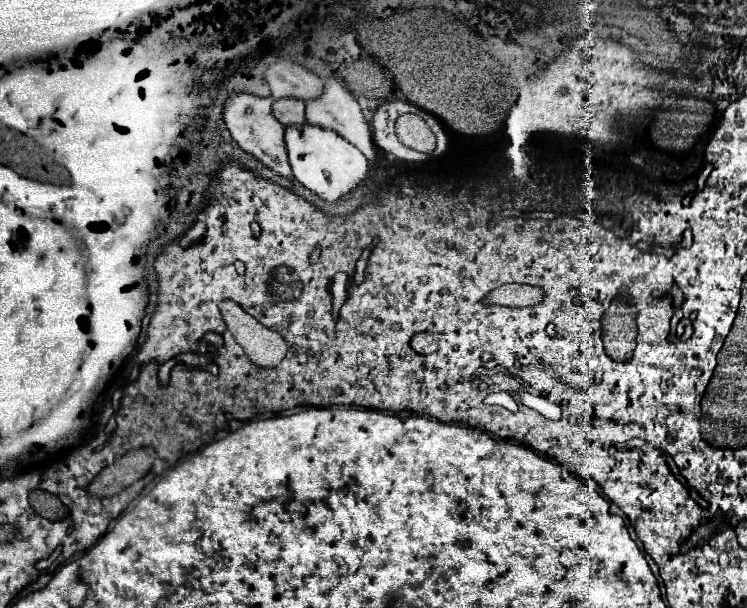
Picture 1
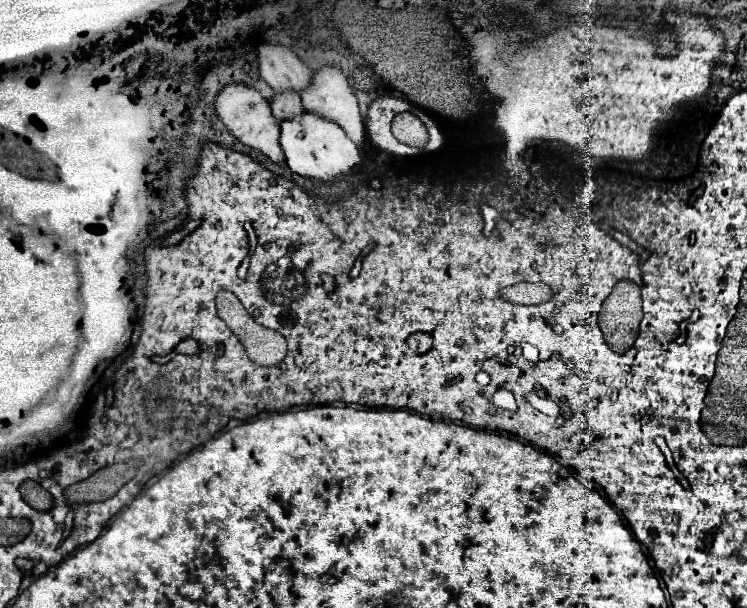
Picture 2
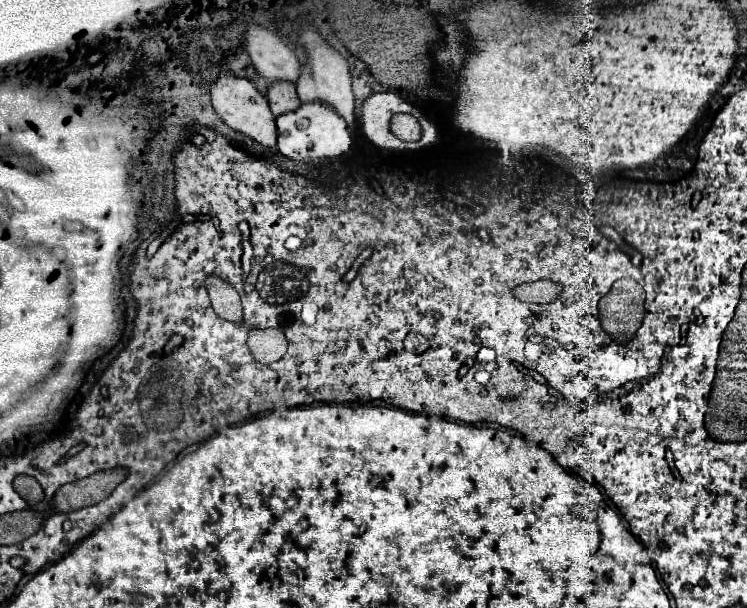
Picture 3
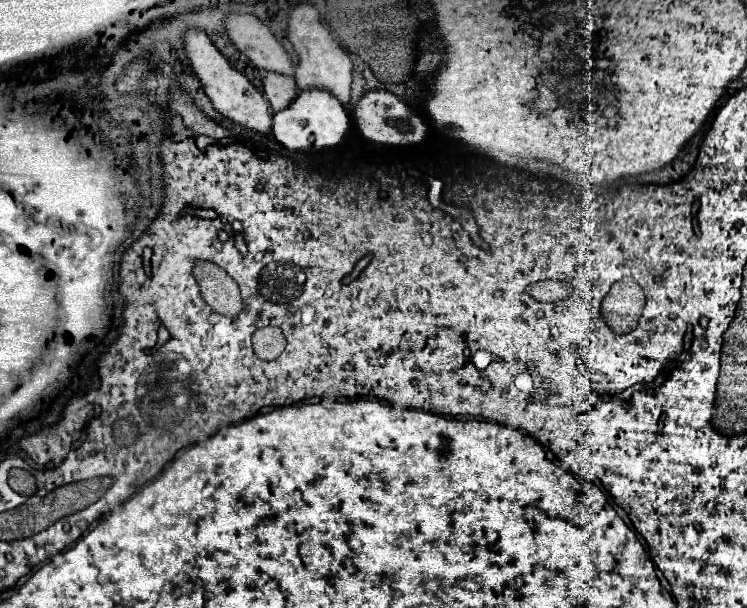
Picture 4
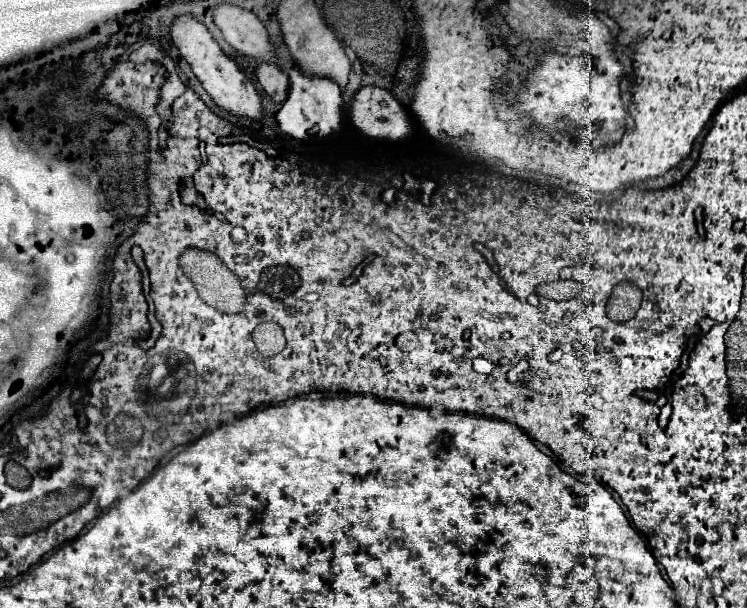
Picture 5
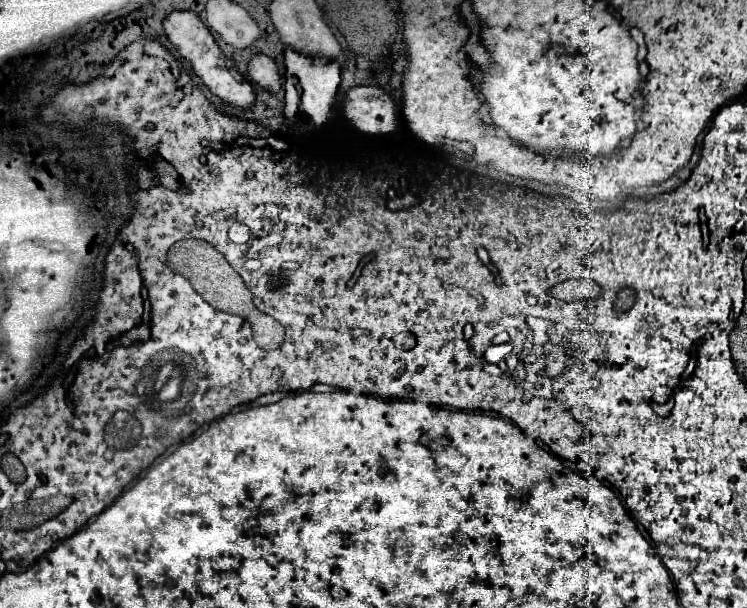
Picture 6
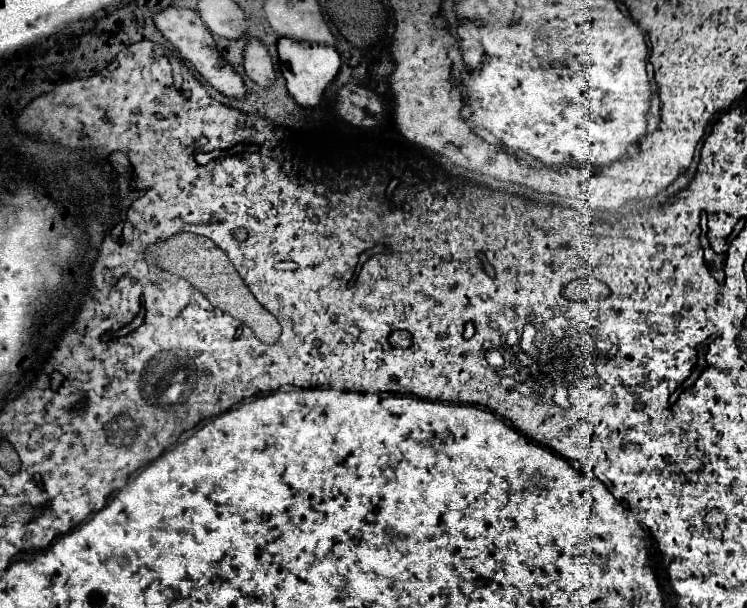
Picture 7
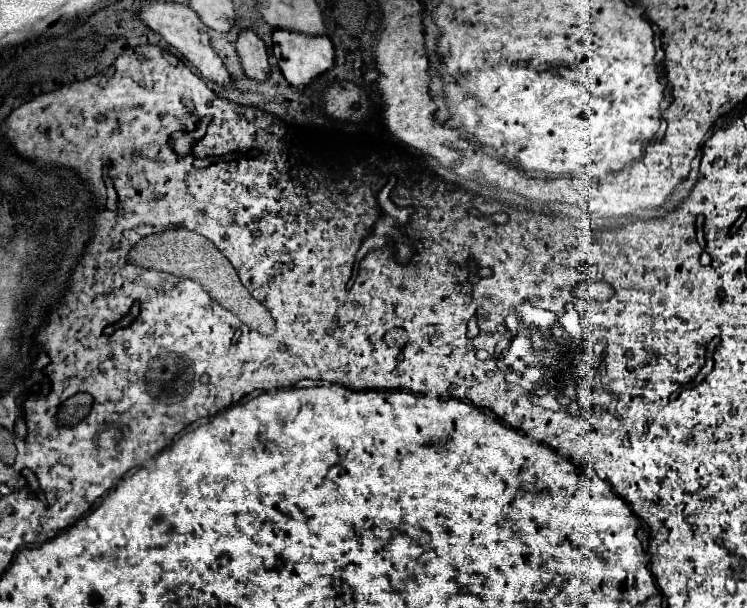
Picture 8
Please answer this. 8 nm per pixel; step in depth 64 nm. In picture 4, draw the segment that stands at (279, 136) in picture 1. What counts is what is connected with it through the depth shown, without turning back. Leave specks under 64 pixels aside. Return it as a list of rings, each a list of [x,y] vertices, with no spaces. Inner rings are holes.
[[[198,30],[186,32],[186,54],[192,62],[194,72],[202,80],[204,92],[208,94],[214,108],[222,116],[230,118],[236,124],[246,126],[252,132],[258,132],[260,136],[266,136],[266,138],[272,136],[272,116],[268,114],[268,100],[252,86],[252,82],[244,74],[240,74],[238,70],[230,66],[230,62],[218,52],[218,48],[210,42],[210,38],[204,32],[198,32]]]

